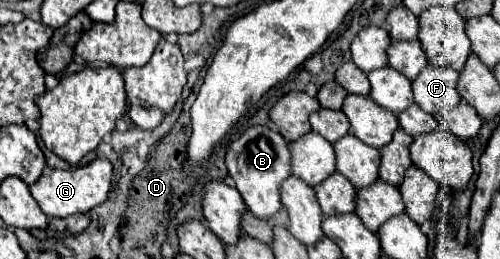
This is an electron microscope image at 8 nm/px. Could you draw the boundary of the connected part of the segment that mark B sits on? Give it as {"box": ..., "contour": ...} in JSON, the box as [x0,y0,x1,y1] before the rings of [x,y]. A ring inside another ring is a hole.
{"box":[225,126,291,218],"contour":[[[249,126],[237,140],[227,144],[225,166],[229,176],[235,180],[235,188],[241,192],[243,202],[257,218],[269,218],[277,210],[281,210],[279,186],[285,178],[291,176],[291,154],[287,142],[281,134],[269,130],[267,126]]]}

